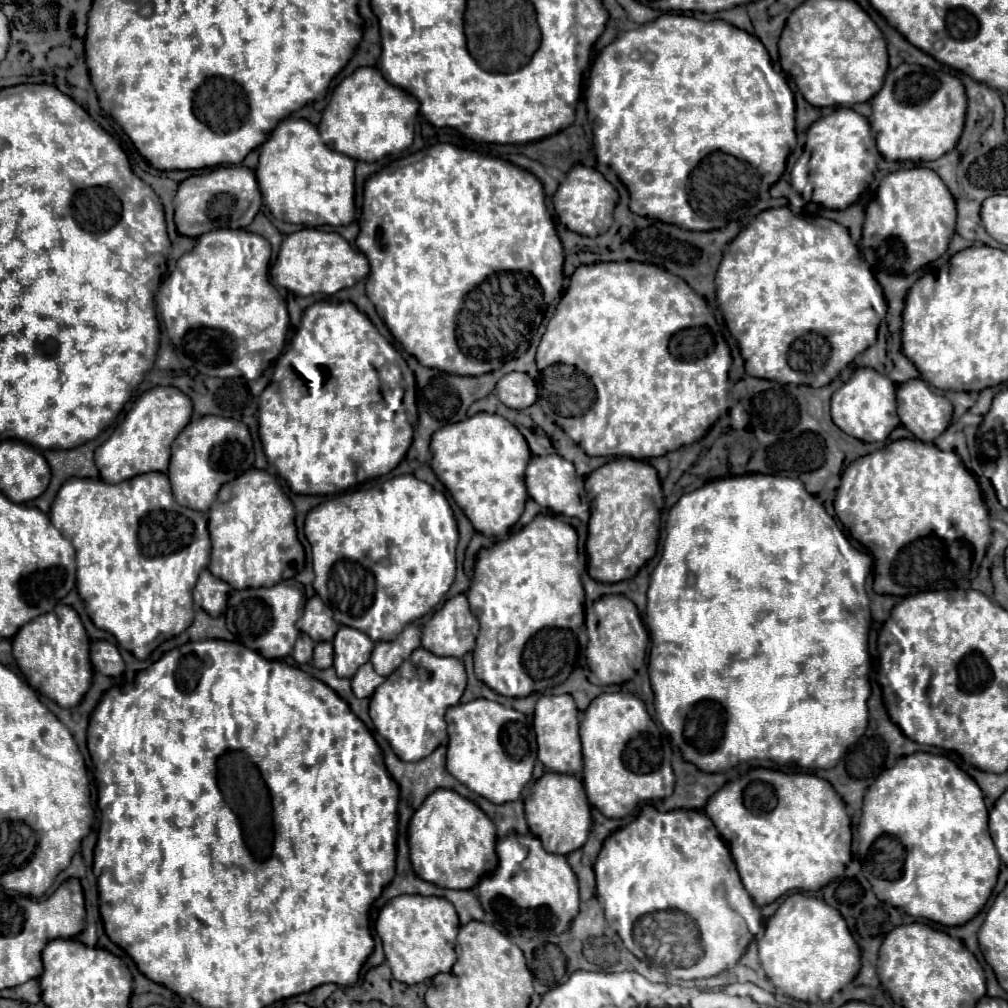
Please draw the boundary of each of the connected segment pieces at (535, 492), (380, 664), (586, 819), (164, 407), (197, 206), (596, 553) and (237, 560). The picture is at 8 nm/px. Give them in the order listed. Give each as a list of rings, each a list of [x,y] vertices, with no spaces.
[[[558,454],[548,456],[532,456],[528,468],[526,468],[526,488],[532,500],[536,500],[542,508],[552,510],[554,514],[564,516],[578,516],[582,522],[588,522],[588,514],[582,514],[580,510],[580,494],[584,490],[584,480],[576,476],[574,464]]]
[[[414,624],[404,626],[400,636],[392,642],[378,642],[372,650],[372,666],[378,674],[388,676],[392,674],[416,648],[420,646],[420,628]]]
[[[546,772],[542,778],[534,782],[528,798],[524,800],[524,808],[530,832],[536,838],[540,838],[546,852],[566,856],[582,848],[582,844],[586,842],[592,820],[590,820],[590,804],[586,798],[586,790],[578,776]]]
[[[154,386],[146,390],[126,414],[124,422],[112,432],[112,436],[96,450],[94,460],[104,482],[118,484],[134,474],[166,472],[170,460],[170,446],[180,430],[190,422],[192,402],[174,386]]]
[[[242,165],[218,166],[202,176],[186,178],[174,198],[174,222],[182,236],[198,238],[216,228],[246,228],[262,206],[262,194],[258,190],[256,176]]]
[[[618,458],[586,478],[586,494],[592,498],[586,540],[588,574],[598,582],[632,578],[656,554],[660,510],[664,506],[658,472],[642,460]]]
[[[252,468],[220,488],[210,508],[208,530],[212,538],[212,554],[210,554],[208,570],[236,590],[244,590],[246,586],[274,586],[282,580],[294,578],[304,566],[306,556],[296,536],[294,506],[290,498],[282,492],[280,484],[266,470]]]

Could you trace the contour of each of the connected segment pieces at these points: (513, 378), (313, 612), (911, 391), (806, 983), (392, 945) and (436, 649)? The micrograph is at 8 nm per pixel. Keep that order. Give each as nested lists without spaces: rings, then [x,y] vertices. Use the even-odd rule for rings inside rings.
[[[510,372],[506,374],[494,388],[494,394],[500,398],[502,404],[514,410],[528,408],[536,402],[536,384],[524,372]]]
[[[312,596],[306,602],[304,614],[298,620],[298,630],[306,632],[314,642],[322,642],[322,640],[334,638],[334,634],[338,630],[338,624],[334,622],[334,618],[330,614],[330,608],[324,606],[322,598]]]
[[[920,378],[900,384],[896,390],[896,398],[900,422],[920,442],[934,442],[950,424],[950,400],[940,394],[934,394]]]
[[[804,894],[788,896],[776,914],[768,918],[766,932],[758,940],[758,956],[766,976],[778,990],[804,1002],[830,1000],[860,970],[860,950],[844,918],[824,900]]]
[[[396,896],[378,914],[376,934],[382,938],[386,962],[392,976],[404,984],[420,984],[440,972],[450,972],[456,962],[456,934],[458,934],[458,914],[446,898],[438,896]]]
[[[458,594],[434,612],[422,628],[422,648],[436,656],[462,658],[474,648],[478,636],[478,620],[468,608],[464,594]]]

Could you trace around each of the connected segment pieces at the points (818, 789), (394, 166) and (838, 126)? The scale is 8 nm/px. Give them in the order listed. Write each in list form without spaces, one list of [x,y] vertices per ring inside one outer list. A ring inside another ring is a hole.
[[[752,768],[748,774],[724,784],[706,804],[704,808],[706,816],[714,822],[714,826],[718,828],[720,836],[726,840],[730,852],[732,852],[732,858],[736,862],[736,868],[740,872],[740,878],[742,878],[742,884],[744,888],[748,890],[748,894],[752,896],[752,900],[758,904],[758,906],[766,906],[766,904],[772,904],[774,900],[778,900],[780,896],[784,896],[786,892],[790,890],[820,890],[822,886],[826,886],[830,880],[842,876],[846,864],[850,862],[850,842],[852,842],[852,830],[850,830],[850,816],[846,812],[846,806],[842,802],[842,798],[836,794],[834,786],[824,780],[824,778],[818,778],[814,774],[784,774],[784,772],[778,772],[778,770],[768,770],[768,768]]]
[[[436,144],[426,150],[420,150],[413,154],[402,156],[392,160],[388,166],[384,166],[380,172],[370,176],[364,184],[364,202],[362,202],[362,226],[360,234],[356,238],[358,248],[366,254],[370,262],[370,276],[366,282],[366,294],[374,302],[378,316],[386,322],[392,336],[402,344],[402,348],[416,356],[416,360],[422,366],[438,368],[448,374],[460,374],[460,376],[480,376],[486,372],[492,372],[500,368],[508,356],[520,356],[528,350],[530,340],[538,328],[538,324],[544,318],[546,306],[552,306],[552,312],[562,296],[562,266],[564,266],[564,252],[558,238],[554,220],[546,210],[545,193],[542,190],[542,182],[528,170],[514,166],[510,162],[481,154],[475,151],[458,148],[454,144]]]
[[[840,108],[824,118],[818,118],[806,134],[804,152],[790,173],[791,186],[806,202],[814,200],[830,210],[848,208],[870,186],[880,156],[870,134],[868,120],[850,108]]]

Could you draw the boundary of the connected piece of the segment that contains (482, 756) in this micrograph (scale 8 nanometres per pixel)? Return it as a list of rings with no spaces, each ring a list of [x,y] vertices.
[[[476,698],[468,704],[448,708],[448,772],[468,786],[472,792],[488,798],[494,804],[504,804],[520,798],[522,788],[532,778],[536,762],[536,736],[532,720],[514,708],[498,702]]]

